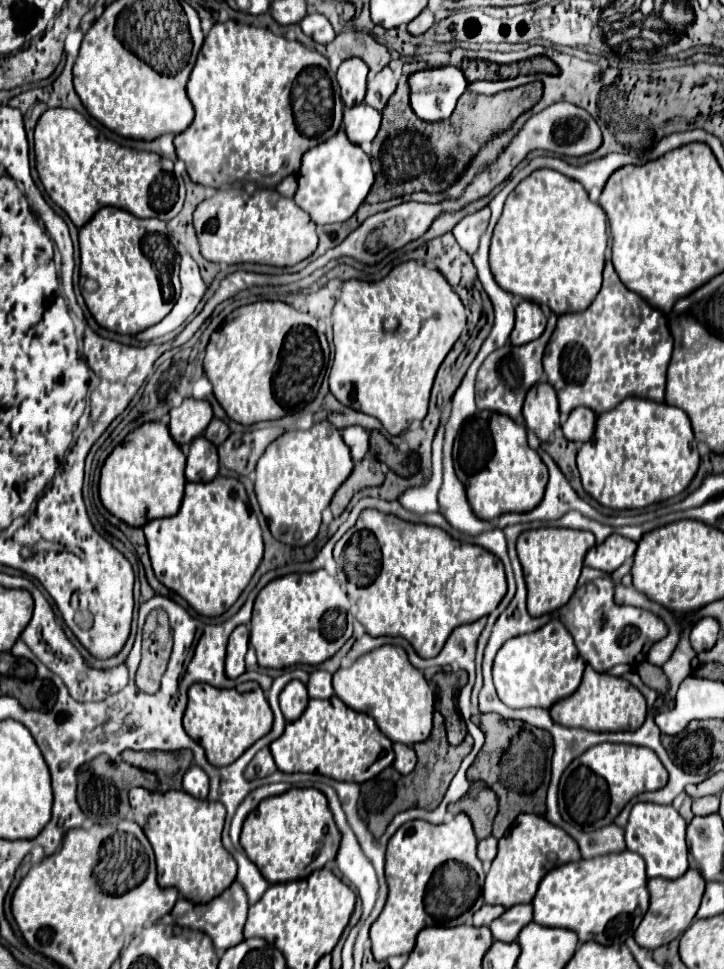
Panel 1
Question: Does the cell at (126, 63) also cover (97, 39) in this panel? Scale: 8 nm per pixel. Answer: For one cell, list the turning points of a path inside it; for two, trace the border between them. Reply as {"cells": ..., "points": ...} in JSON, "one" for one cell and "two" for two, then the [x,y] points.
{"cells":"one","points":[[115,46]]}

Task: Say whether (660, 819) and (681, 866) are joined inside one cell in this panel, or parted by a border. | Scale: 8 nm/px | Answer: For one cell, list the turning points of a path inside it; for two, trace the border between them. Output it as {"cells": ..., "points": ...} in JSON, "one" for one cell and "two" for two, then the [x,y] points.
{"cells":"one","points":[[681,859]]}

